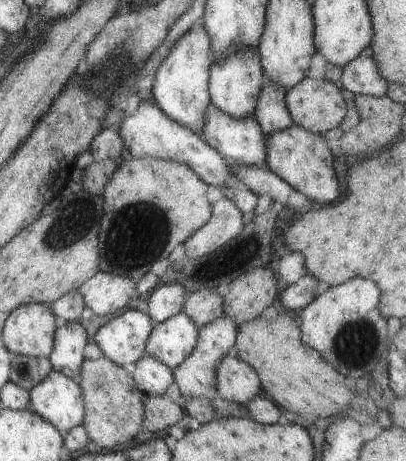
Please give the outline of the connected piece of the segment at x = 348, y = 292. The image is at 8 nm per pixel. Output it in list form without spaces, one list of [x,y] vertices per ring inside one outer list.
[[[307,274],[282,293],[282,305],[286,309],[292,312],[300,310],[298,320],[302,345],[322,353],[322,357],[330,361],[334,369],[353,381],[371,378],[372,371],[388,349],[386,319],[378,313],[380,289],[370,279],[362,277],[354,277],[346,283],[330,287],[320,296],[318,287],[320,283]]]

